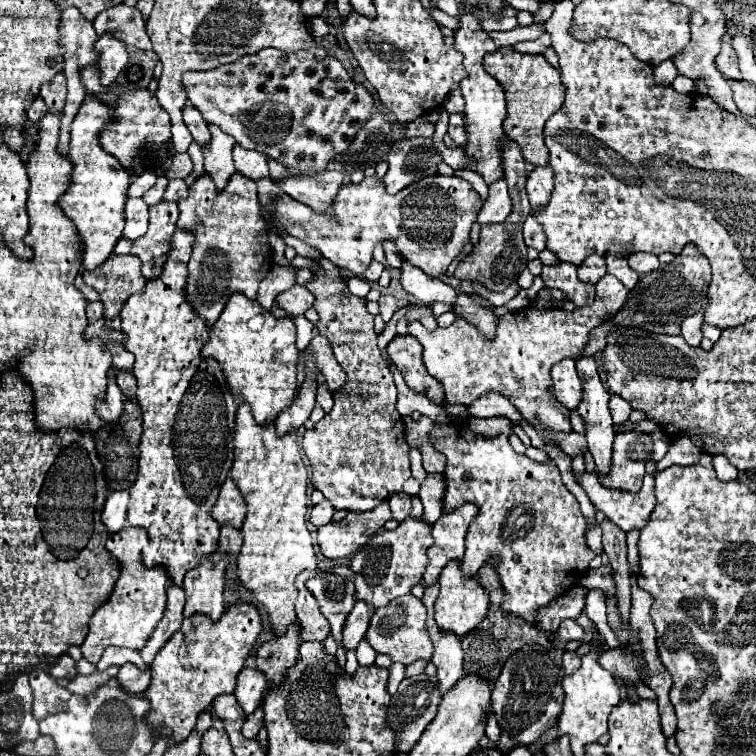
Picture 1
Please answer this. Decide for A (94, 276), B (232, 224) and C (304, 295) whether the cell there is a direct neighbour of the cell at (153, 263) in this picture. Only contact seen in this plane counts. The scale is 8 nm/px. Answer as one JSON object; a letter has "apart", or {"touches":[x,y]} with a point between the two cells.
{"A":{"touches":[140,264]},"B":{"touches":[178,214]},"C":"apart"}

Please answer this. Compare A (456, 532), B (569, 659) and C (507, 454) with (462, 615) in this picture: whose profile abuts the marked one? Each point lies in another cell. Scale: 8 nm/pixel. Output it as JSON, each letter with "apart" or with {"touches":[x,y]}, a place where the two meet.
{"A":{"touches":[445,566]},"B":"apart","C":{"touches":[463,571]}}

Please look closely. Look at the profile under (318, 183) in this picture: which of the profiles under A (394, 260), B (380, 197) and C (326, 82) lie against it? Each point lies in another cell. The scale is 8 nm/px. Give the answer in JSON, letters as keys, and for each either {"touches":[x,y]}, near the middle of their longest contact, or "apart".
{"A":"apart","B":{"touches":[308,205]},"C":{"touches":[311,173]}}

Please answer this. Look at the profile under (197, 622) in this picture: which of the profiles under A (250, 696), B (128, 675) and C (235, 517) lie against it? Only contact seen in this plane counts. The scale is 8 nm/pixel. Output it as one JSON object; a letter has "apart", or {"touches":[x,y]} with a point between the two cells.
{"A":{"touches":[236,679]},"B":{"touches":[150,678]},"C":"apart"}

